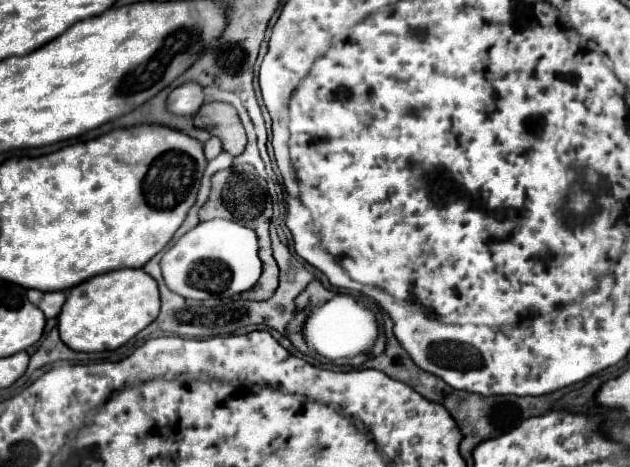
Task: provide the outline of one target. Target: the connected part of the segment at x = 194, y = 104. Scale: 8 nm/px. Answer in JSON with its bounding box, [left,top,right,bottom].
[168,83,204,115]

